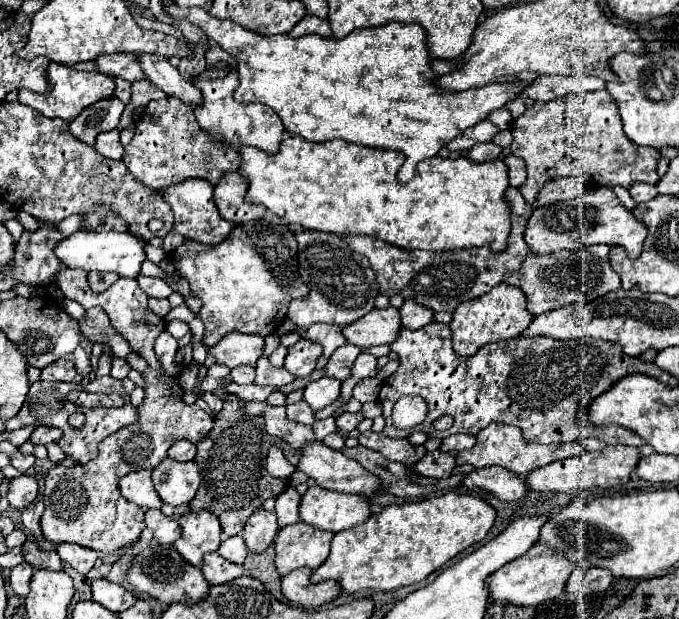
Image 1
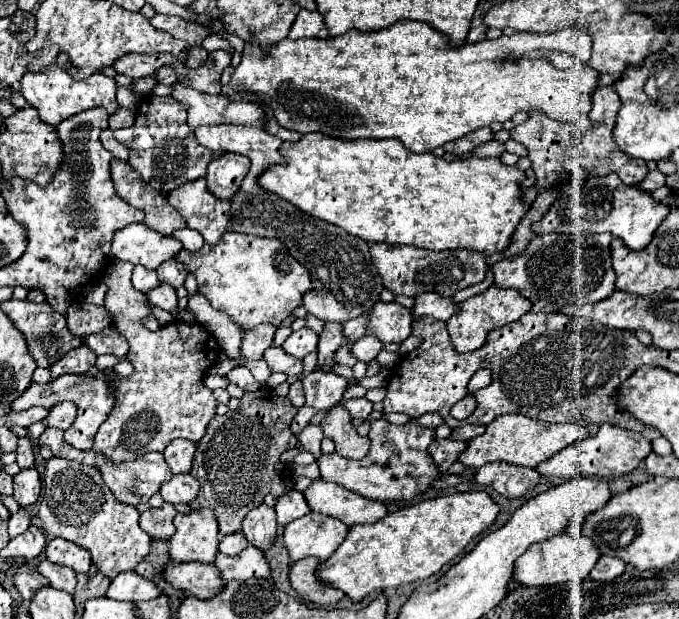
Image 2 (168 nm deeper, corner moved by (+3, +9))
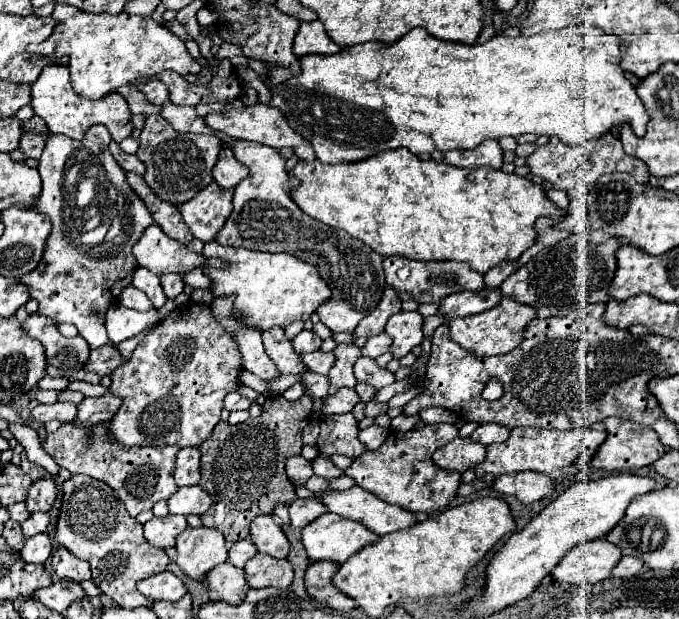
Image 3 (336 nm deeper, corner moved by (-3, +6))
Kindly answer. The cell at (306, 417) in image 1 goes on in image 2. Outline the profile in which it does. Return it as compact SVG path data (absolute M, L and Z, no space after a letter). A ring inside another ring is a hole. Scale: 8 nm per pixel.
M296 380L294 384L290 384L288 398L290 398L290 402L292 402L296 408L300 408L300 406L304 404L304 390L302 390L302 382L300 382L300 380Z

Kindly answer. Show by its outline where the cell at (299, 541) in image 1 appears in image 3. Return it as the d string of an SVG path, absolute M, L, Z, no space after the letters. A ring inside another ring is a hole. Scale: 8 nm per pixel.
M326 513L302 529L302 543L310 561L330 559L346 563L350 555L376 543L378 539L380 537L362 523L344 519L336 513Z

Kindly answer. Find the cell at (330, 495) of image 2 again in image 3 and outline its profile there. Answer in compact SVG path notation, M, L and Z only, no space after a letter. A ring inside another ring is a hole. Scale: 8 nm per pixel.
M358 485L346 491L330 491L322 495L320 501L326 503L328 511L352 521L360 521L380 537L418 523L414 513L408 513L398 505L390 505Z

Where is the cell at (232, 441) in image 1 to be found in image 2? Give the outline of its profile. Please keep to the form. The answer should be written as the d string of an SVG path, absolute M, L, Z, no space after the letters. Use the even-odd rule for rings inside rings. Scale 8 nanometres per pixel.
M264 386L254 392L244 392L236 410L214 416L206 434L196 442L190 474L200 482L200 490L190 502L190 508L212 508L222 536L240 532L244 516L262 504L266 494L280 498L284 492L292 490L292 472L280 462L280 454L298 446L296 436L290 432L294 416L296 408L290 400L276 396L274 390Z

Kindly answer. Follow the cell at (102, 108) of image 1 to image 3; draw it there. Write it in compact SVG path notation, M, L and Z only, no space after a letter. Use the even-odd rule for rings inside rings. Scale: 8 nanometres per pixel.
M92 127L92 131L88 131L88 135L82 141L68 139L64 135L48 137L46 147L40 157L40 165L38 165L38 171L42 177L42 193L40 193L40 199L36 201L36 209L52 219L52 235L48 237L48 251L44 253L40 267L20 277L20 281L28 285L30 297L38 301L38 313L44 317L50 317L56 323L76 325L80 337L88 341L90 349L98 349L110 343L106 335L106 327L104 327L104 315L108 307L120 297L120 293L132 283L134 271L138 269L132 247L140 241L146 227L154 223L144 201L130 189L126 181L126 173L110 155L108 143L110 143L110 135L106 127ZM80 177L92 179L94 189L98 189L94 193L94 199L86 207L76 205Z

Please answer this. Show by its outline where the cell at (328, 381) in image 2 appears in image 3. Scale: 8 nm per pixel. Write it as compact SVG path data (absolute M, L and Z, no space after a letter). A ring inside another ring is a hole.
M344 389L344 391L336 391L334 395L328 395L324 399L324 415L342 415L342 413L350 413L356 403L360 401L358 393L352 389Z

